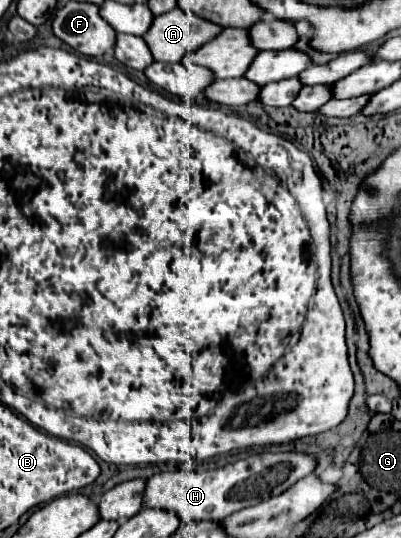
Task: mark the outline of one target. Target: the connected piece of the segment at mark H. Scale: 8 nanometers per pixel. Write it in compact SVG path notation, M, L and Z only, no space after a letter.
M263 451L239 459L219 469L205 471L165 471L153 475L145 487L145 507L169 509L179 515L181 521L201 521L201 519L225 519L243 507L253 507L267 497L281 495L293 483L317 469L317 459L309 453L299 451Z

